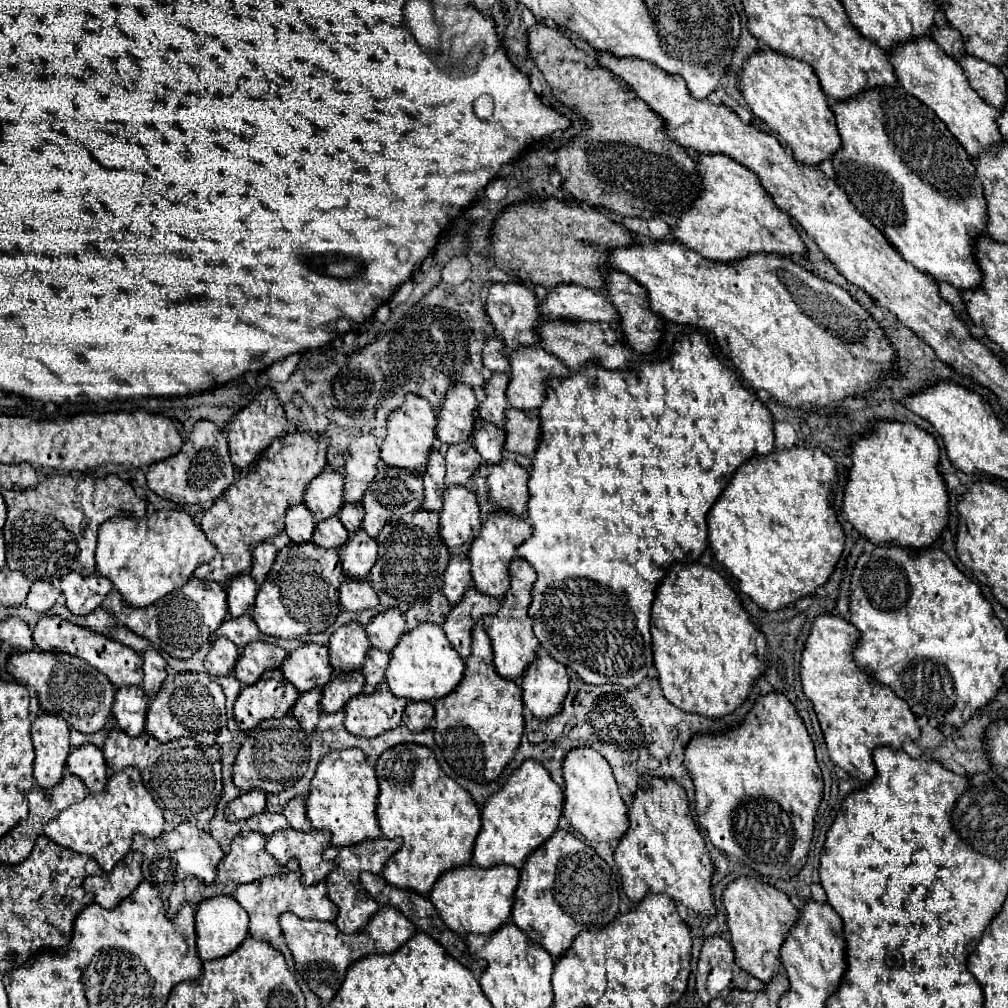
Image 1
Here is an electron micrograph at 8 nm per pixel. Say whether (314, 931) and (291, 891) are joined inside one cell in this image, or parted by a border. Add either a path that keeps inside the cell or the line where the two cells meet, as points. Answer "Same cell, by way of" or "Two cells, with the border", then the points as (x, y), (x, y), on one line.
Two cells, with the border (283, 935), (279, 919), (281, 915), (284, 915), (284, 912), (293, 912), (296, 916), (308, 920), (335, 922)

